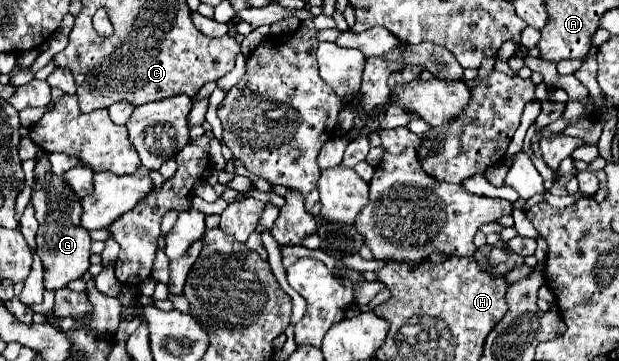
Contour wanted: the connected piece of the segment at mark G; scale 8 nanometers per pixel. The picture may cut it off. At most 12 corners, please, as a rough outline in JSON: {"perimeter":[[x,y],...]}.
{"perimeter":[[37,159],[31,203],[45,289],[89,269],[81,199]]}

